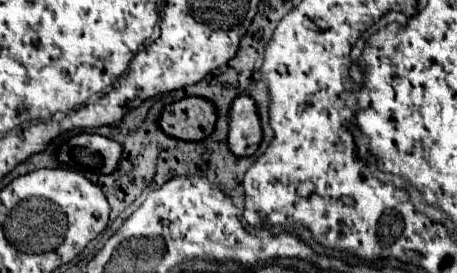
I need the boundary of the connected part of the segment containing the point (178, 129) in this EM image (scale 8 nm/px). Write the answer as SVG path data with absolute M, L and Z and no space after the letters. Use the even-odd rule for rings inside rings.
M186 97L162 111L160 127L164 133L182 141L202 141L216 127L216 107L202 97Z

